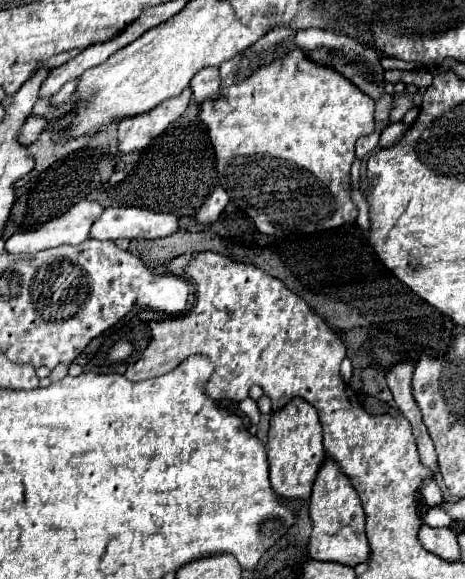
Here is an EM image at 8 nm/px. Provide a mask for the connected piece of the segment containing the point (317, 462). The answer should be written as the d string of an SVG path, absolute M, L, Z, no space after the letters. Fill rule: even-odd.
M293 398L287 406L271 414L267 458L271 472L271 488L281 498L301 498L309 500L315 474L325 460L325 450L321 442L321 424L317 410L303 398Z

